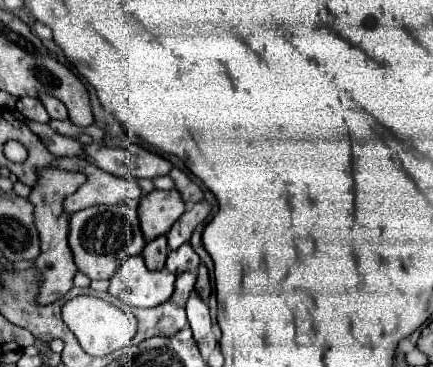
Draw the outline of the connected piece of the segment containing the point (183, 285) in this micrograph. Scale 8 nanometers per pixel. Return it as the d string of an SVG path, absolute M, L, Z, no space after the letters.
M181 273L177 275L175 293L169 301L151 309L133 309L133 315L139 321L137 337L133 339L133 343L137 345L153 335L171 337L173 333L181 331L187 325L185 303L189 293L193 291L193 285L195 285L195 273Z

